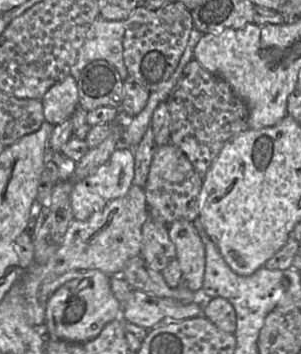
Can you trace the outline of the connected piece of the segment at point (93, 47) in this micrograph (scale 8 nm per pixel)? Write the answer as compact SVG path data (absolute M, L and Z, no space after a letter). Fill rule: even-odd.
M98 16L87 32L69 75L78 81L83 69L89 63L106 60L118 70L122 80L125 81L129 75L123 57L125 29L125 21L109 21Z

